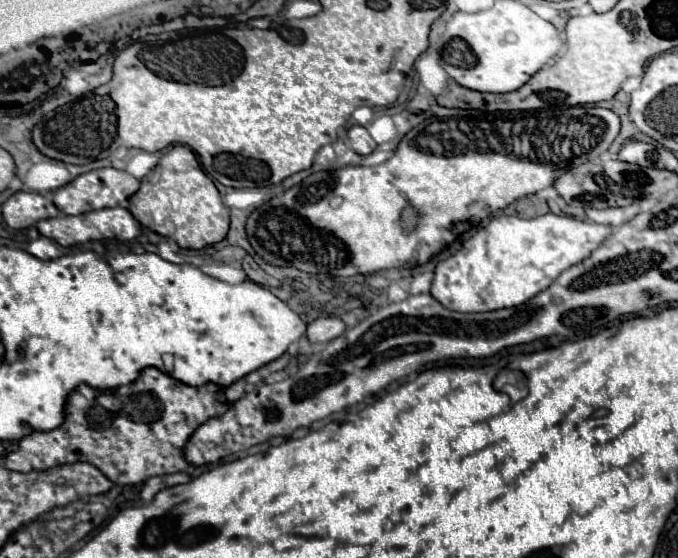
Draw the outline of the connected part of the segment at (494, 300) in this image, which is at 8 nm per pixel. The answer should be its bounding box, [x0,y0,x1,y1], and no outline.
[431,214,613,312]

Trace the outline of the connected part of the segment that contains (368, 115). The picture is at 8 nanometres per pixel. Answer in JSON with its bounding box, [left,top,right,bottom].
[353,106,373,126]

